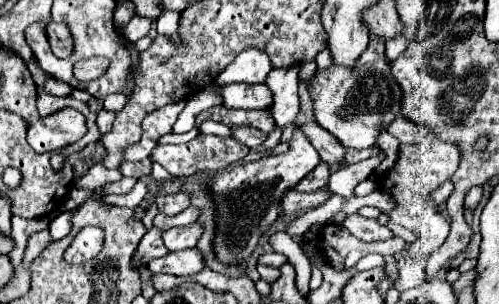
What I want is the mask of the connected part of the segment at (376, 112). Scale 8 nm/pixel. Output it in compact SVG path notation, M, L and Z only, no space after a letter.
M369 36L369 46L359 56L355 66L331 64L325 68L325 78L319 80L345 80L345 94L323 90L313 98L315 120L345 148L371 148L377 142L379 132L401 116L403 92L397 80L391 76L391 62L385 58L385 40L379 36Z

